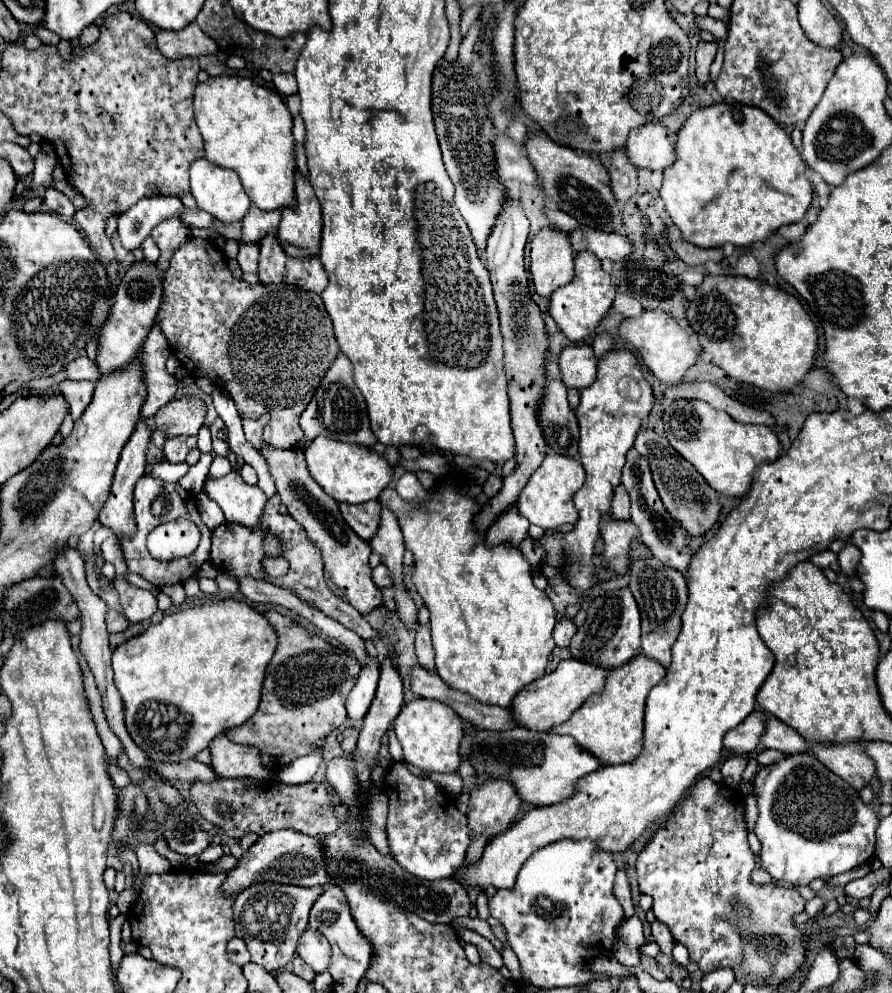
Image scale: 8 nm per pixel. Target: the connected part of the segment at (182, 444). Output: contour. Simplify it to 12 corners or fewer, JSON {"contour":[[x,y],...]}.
{"contour":[[196,437],[166,439],[164,455],[168,463],[184,463]]}

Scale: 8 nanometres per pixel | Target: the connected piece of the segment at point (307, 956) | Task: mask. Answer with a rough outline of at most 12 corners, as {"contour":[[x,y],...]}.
{"contour":[[306,929],[298,955],[322,973],[330,965],[332,949],[324,935]]}

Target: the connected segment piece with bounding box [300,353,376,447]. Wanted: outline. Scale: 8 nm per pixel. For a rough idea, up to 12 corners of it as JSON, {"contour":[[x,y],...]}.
{"contour":[[342,353],[300,415],[316,435],[376,443],[364,397]]}

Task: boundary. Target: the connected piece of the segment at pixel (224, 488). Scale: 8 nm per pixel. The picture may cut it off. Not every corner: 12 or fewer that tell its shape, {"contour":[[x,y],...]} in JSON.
{"contour":[[232,471],[204,491],[226,522],[260,527],[268,499]]}

